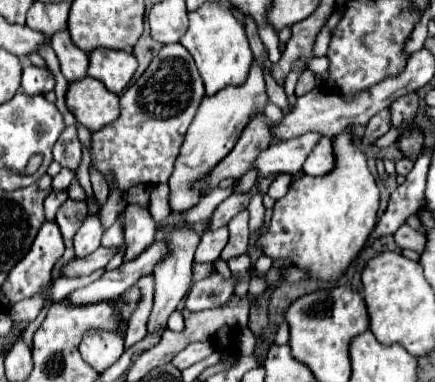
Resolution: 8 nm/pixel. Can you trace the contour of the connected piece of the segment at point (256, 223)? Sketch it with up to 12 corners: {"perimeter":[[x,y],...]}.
{"perimeter":[[255,194],[249,203],[249,229],[259,233],[265,221],[263,197]]}

